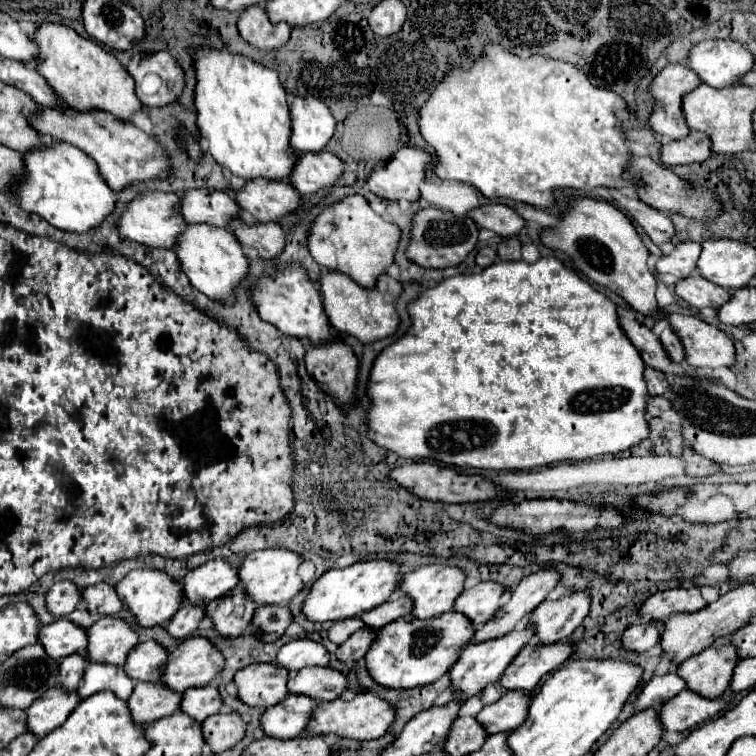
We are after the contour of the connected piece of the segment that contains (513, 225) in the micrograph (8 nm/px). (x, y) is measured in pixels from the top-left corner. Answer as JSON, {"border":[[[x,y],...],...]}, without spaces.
{"border":[[[487,204],[477,206],[467,212],[467,216],[479,226],[479,228],[489,228],[499,236],[513,236],[519,234],[523,228],[523,218],[509,206],[505,204]]]}

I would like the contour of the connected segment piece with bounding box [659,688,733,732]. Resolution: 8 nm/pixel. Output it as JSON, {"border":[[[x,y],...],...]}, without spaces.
{"border":[[[685,688],[681,694],[677,694],[677,698],[671,698],[661,706],[659,716],[661,716],[663,728],[667,732],[681,732],[705,720],[711,720],[723,710],[727,710],[727,706],[731,704],[731,696],[733,694],[719,696],[719,698],[705,698]]]}

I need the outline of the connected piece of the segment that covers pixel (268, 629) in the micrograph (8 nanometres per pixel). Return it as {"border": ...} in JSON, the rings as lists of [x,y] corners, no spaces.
{"border":[[[259,606],[253,616],[253,628],[261,634],[261,640],[273,642],[285,634],[285,630],[293,624],[293,614],[289,606]]]}

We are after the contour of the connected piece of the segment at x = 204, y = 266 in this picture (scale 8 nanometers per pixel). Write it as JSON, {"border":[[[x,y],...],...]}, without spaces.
{"border":[[[189,224],[177,236],[177,246],[173,250],[181,262],[181,270],[187,274],[191,284],[199,292],[219,302],[229,300],[233,296],[233,288],[247,274],[247,258],[241,250],[241,244],[227,228],[217,228],[207,224]]]}

